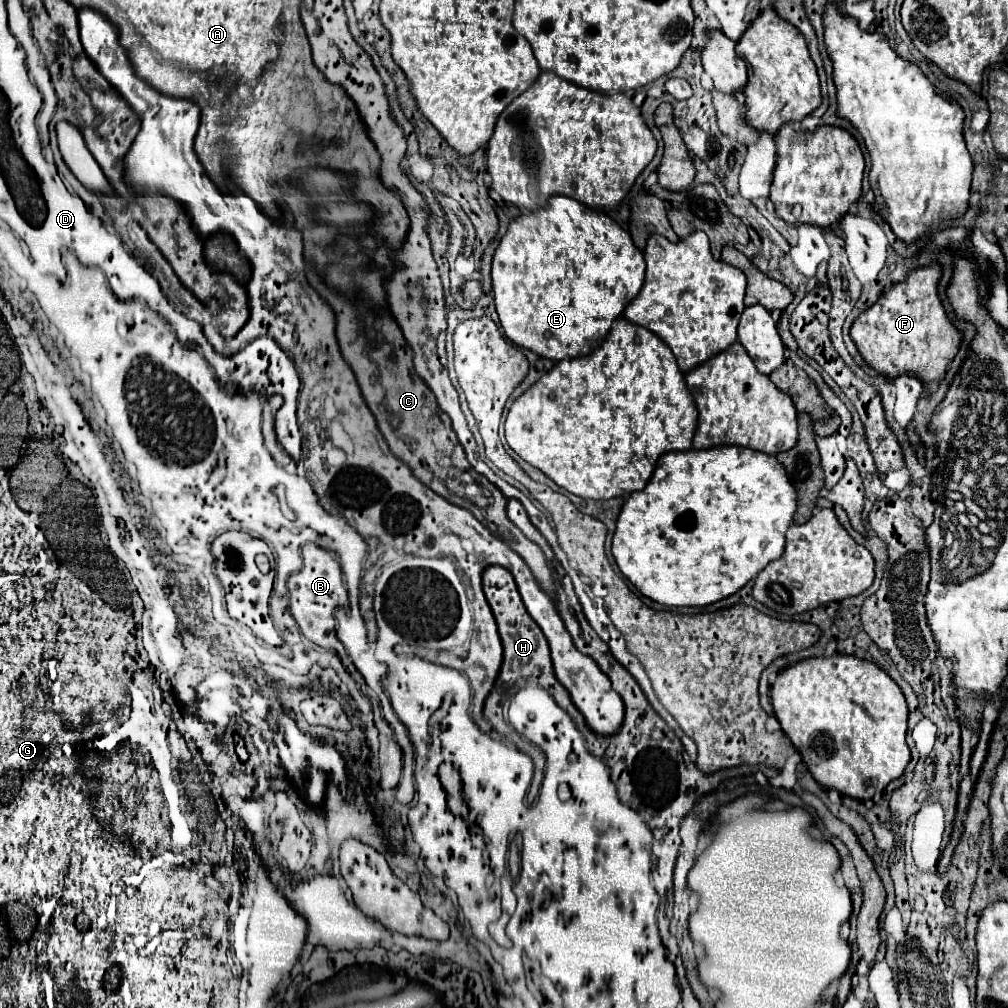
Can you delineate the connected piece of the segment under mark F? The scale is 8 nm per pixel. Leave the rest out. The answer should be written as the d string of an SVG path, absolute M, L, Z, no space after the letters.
M929 263L921 269L909 271L907 279L895 283L883 293L877 303L865 309L851 327L851 339L859 353L875 371L893 379L895 375L915 375L929 391L935 391L939 381L945 377L953 357L957 355L963 333L955 329L943 309L937 293L941 279L941 265Z

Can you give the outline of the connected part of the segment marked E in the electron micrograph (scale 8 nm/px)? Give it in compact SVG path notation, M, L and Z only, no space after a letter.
M555 195L547 207L511 221L495 251L491 273L495 305L505 335L515 345L555 361L589 355L601 347L613 321L621 317L631 299L641 291L643 275L643 253L635 247L631 235L603 211L589 209L565 195Z

